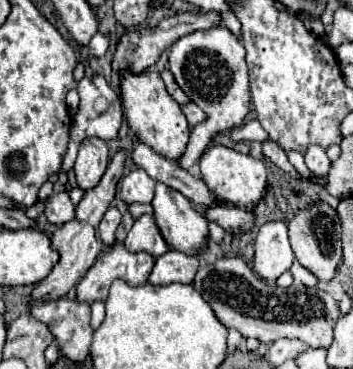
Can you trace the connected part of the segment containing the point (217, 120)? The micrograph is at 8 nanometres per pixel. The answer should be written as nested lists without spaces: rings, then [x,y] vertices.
[[[223,26],[209,30],[197,30],[181,36],[169,50],[169,70],[173,72],[181,90],[207,114],[207,120],[197,124],[191,132],[185,152],[177,158],[181,168],[191,168],[203,150],[209,146],[211,138],[219,132],[229,132],[239,126],[249,112],[249,74],[245,64],[243,42]]]

